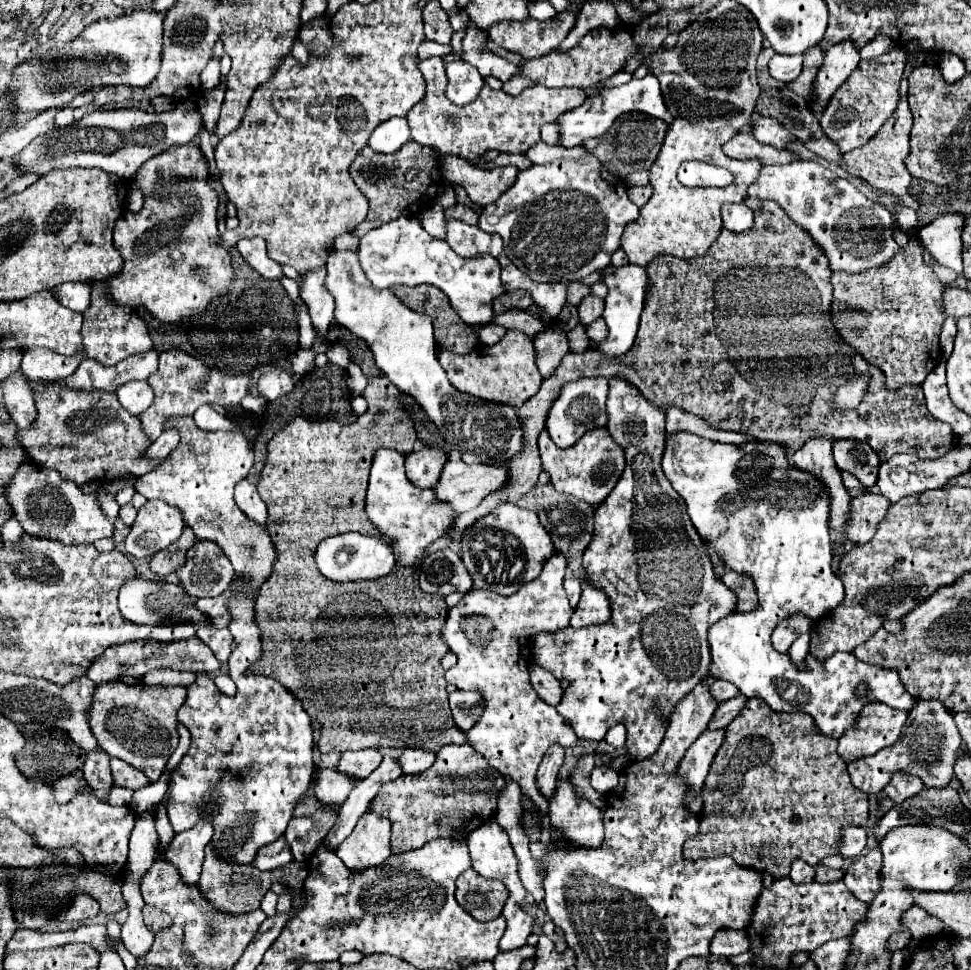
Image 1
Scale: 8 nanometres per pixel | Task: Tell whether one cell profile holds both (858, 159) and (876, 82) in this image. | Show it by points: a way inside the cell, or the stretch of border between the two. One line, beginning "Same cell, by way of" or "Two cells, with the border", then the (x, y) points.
Two cells, with the border (845, 154), (858, 147), (862, 147), (871, 138), (874, 138), (880, 127), (894, 114), (899, 103), (899, 86), (903, 78)

